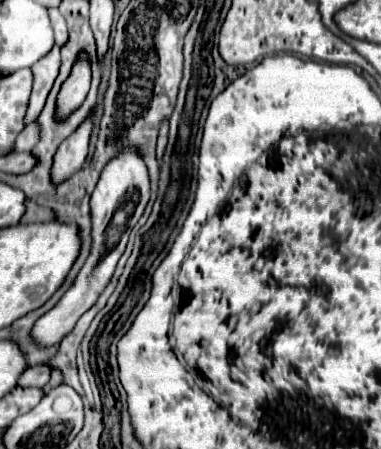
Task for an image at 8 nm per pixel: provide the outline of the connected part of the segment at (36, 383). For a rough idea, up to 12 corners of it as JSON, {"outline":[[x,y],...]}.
{"outline":[[50,366],[26,368],[20,386],[44,388],[50,380]]}

